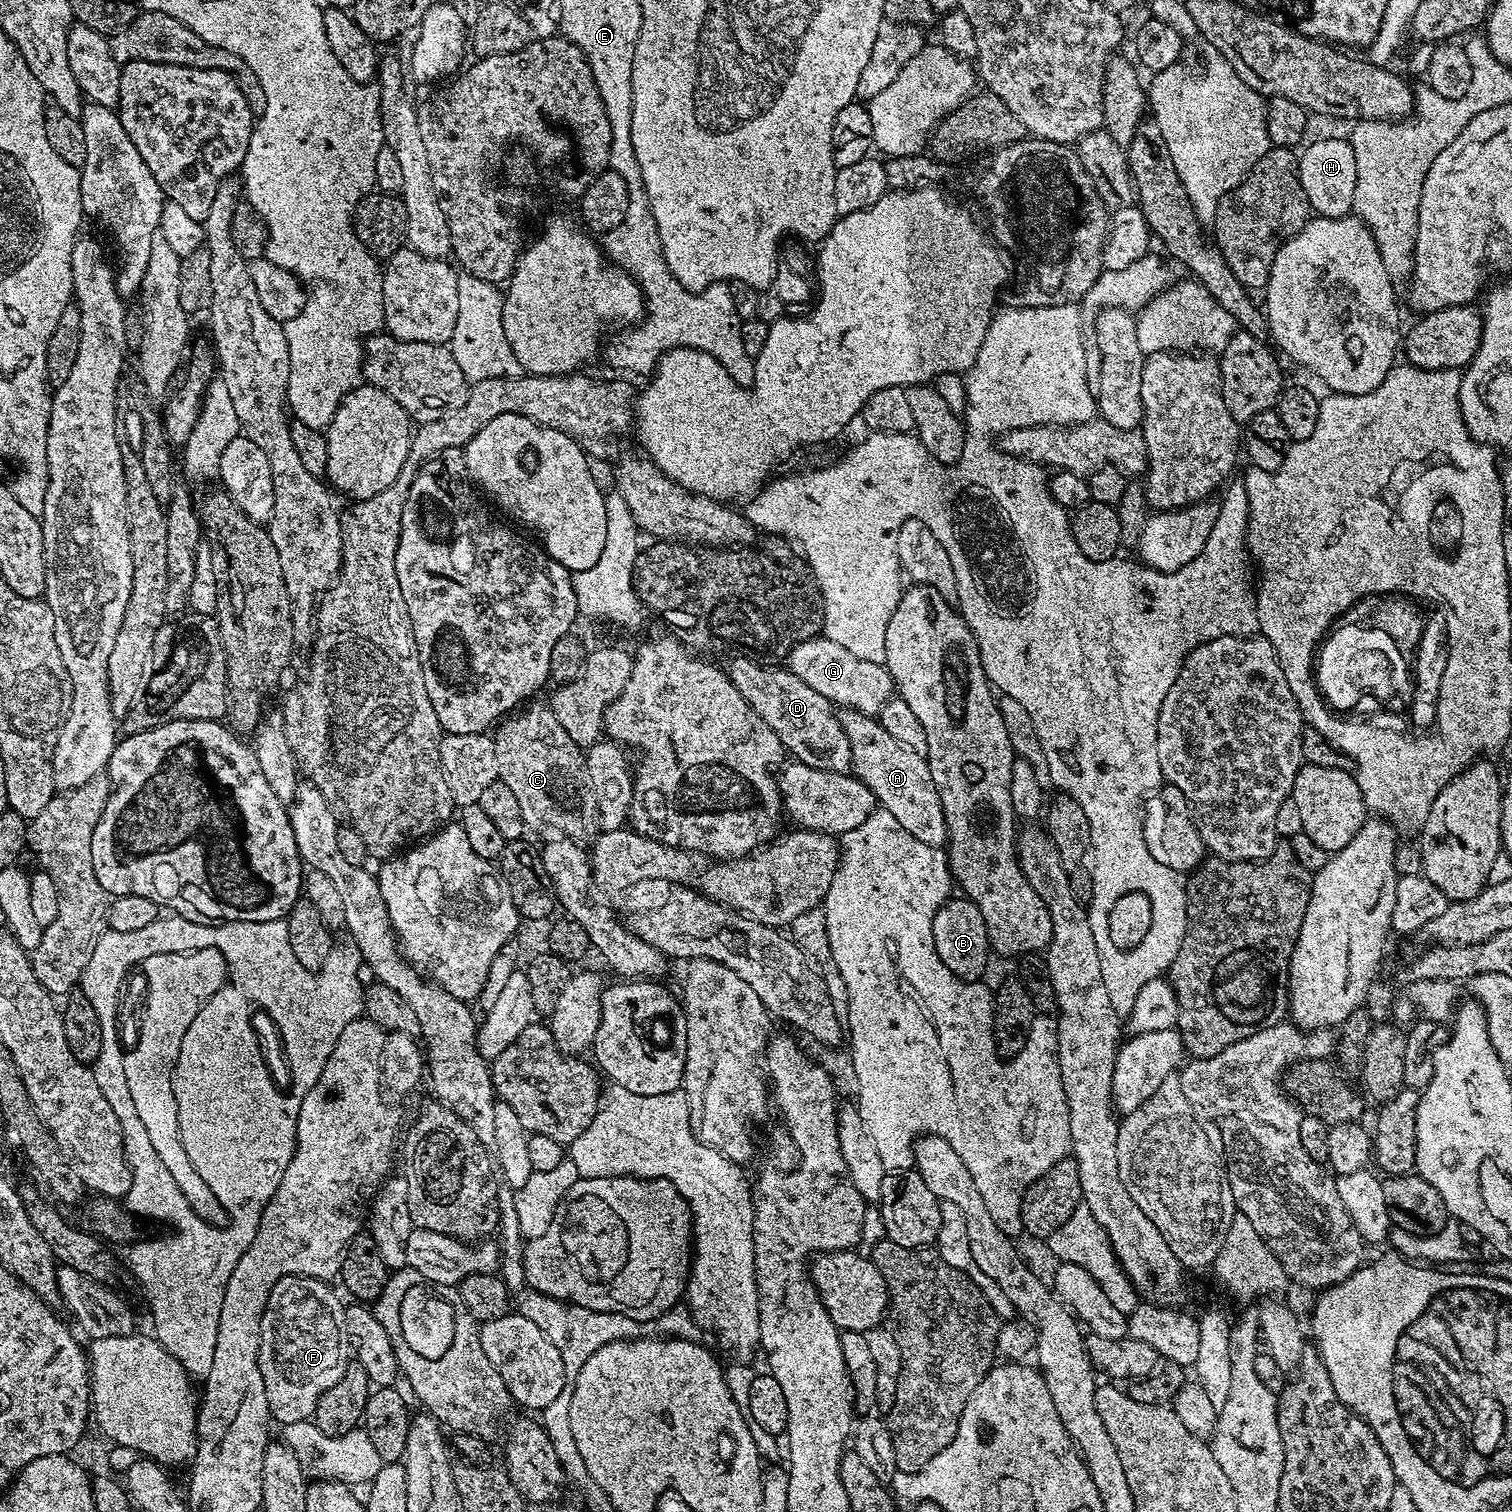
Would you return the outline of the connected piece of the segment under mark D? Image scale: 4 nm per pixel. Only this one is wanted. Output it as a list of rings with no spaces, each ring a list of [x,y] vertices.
[[[736,654],[731,658],[732,665],[727,665],[726,671],[732,685],[742,698],[746,698],[754,714],[778,734],[783,751],[787,755],[789,752],[789,757],[818,770],[847,773],[851,769],[850,740],[846,738],[837,709],[830,701],[822,698],[818,690],[806,686],[806,682],[789,672],[787,667],[765,666],[747,654]]]

